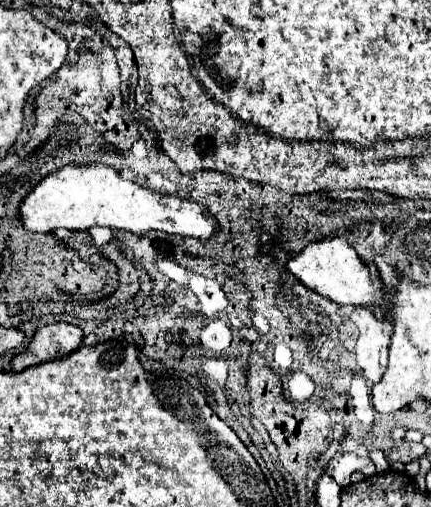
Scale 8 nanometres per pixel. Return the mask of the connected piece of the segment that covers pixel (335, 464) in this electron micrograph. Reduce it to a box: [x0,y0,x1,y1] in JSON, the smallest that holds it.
[326,453,376,487]

